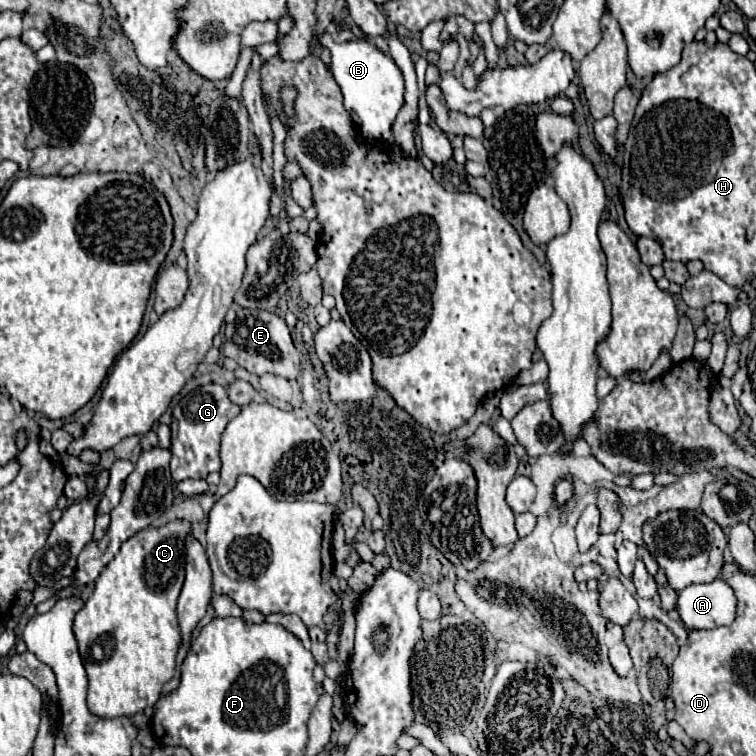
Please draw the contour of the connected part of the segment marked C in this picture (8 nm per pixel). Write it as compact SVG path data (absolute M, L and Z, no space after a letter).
M172 521L162 527L146 527L132 535L96 579L94 591L74 619L74 635L80 657L88 673L88 707L98 717L132 717L146 707L154 707L160 689L174 677L176 655L180 649L180 627L176 601L186 573L186 539L192 535L190 521Z

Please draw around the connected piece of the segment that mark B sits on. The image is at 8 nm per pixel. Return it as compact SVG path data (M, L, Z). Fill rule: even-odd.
M370 41L334 43L332 49L332 75L342 89L344 107L350 113L358 134L368 141L388 141L392 123L404 107L404 79L394 61L378 51Z

